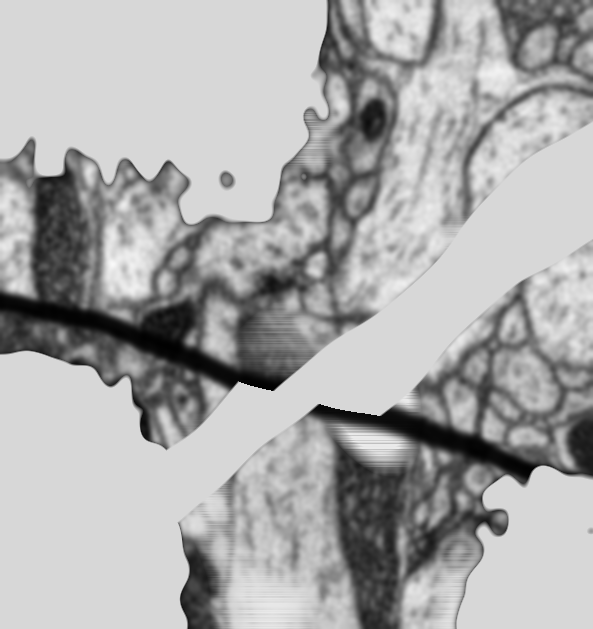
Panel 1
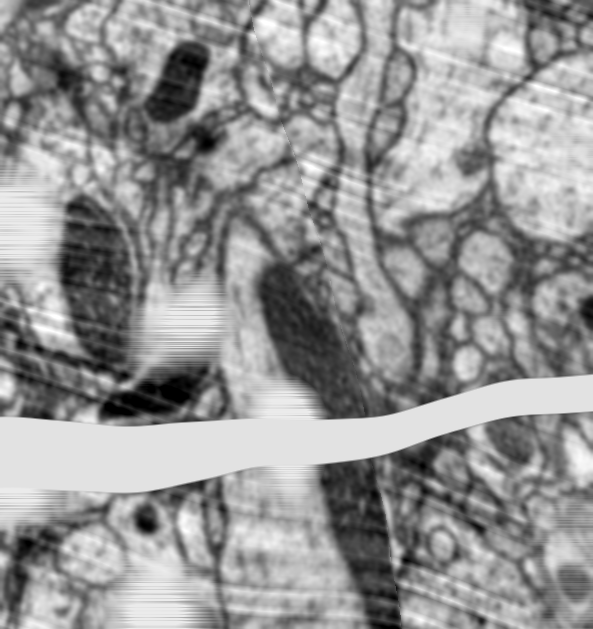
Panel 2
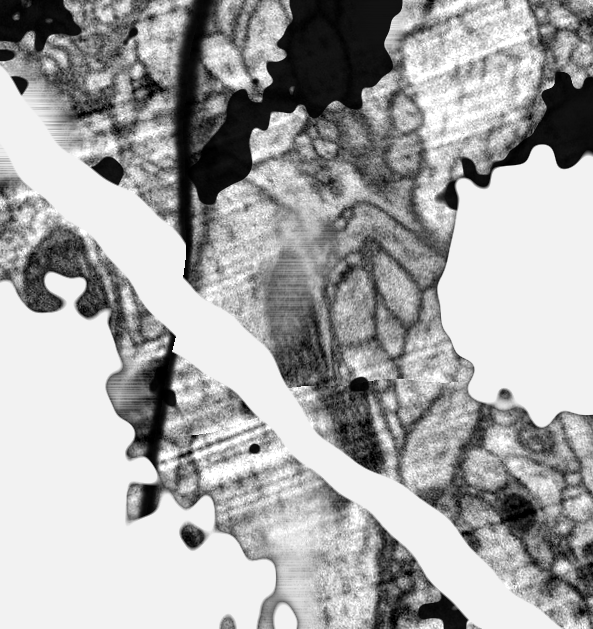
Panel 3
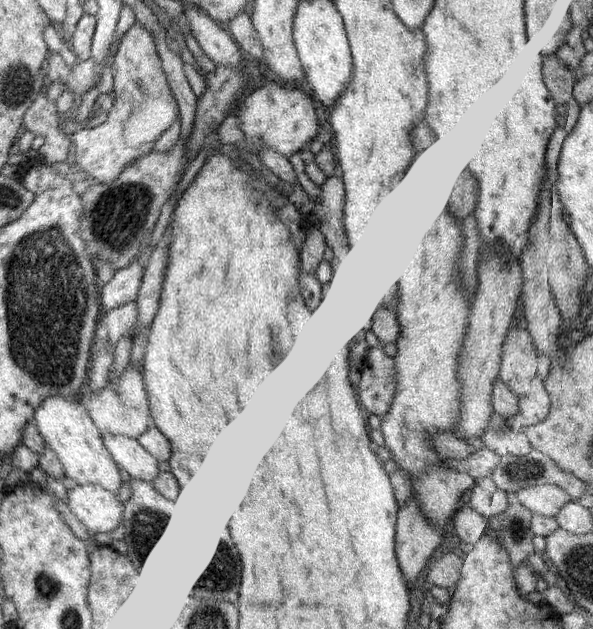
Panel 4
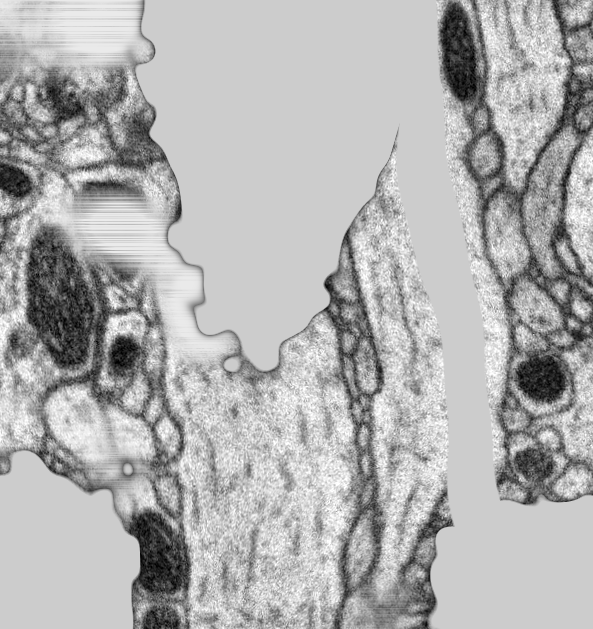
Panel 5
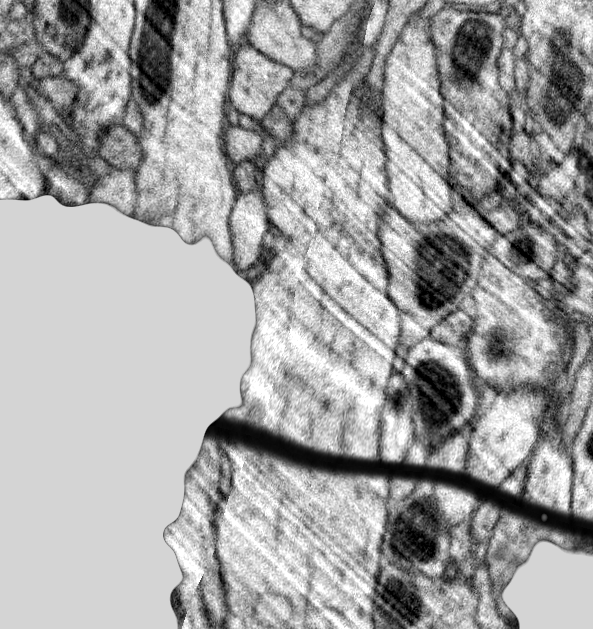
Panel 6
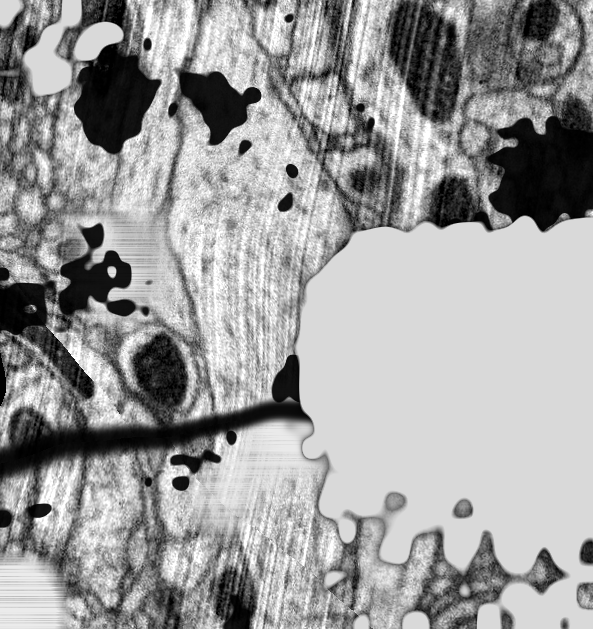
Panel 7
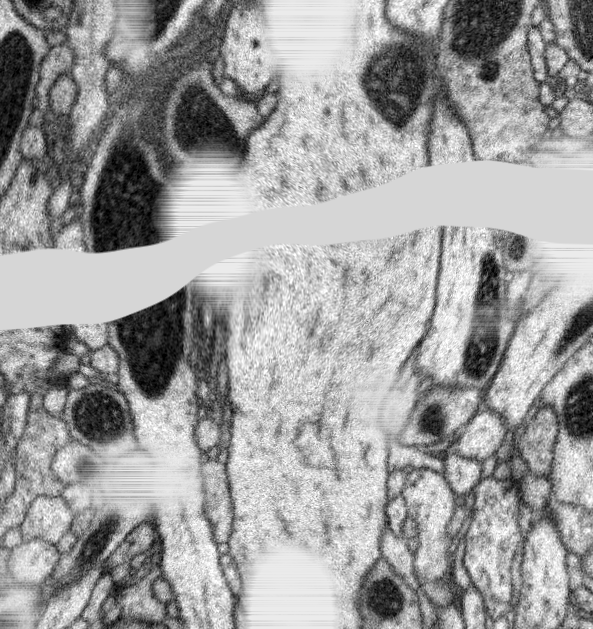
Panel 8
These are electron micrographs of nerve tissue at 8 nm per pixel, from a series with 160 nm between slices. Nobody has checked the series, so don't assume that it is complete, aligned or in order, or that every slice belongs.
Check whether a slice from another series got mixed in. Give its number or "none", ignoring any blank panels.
none

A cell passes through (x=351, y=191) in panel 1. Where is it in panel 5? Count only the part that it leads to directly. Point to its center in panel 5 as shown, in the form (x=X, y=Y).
(x=485, y=157)

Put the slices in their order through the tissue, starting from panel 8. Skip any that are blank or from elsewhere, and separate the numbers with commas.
8, 7, 6, 5, 4, 3, 2, 1

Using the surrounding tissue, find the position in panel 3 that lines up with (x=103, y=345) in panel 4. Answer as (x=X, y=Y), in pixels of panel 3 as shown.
(x=130, y=361)

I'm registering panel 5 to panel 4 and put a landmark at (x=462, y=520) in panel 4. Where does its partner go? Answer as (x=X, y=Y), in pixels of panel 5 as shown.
(x=440, y=492)

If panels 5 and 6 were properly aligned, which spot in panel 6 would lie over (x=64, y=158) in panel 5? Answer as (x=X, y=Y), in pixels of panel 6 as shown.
(x=485, y=207)

